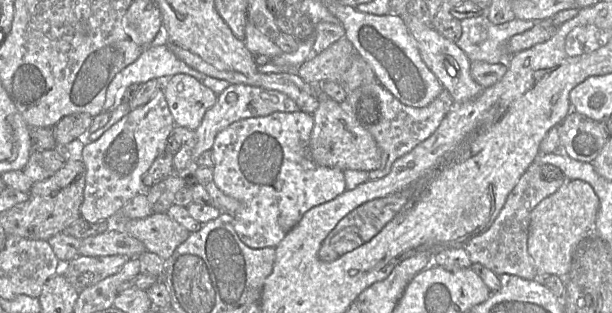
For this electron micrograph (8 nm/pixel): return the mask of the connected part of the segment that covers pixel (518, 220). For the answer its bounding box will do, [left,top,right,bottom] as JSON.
[465,162,567,280]

